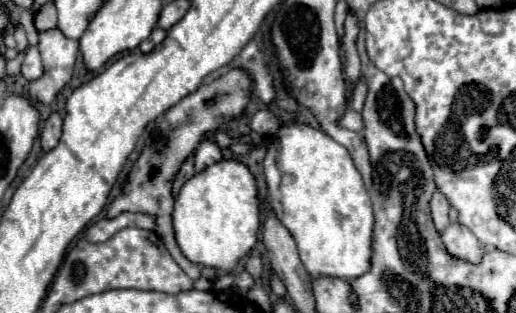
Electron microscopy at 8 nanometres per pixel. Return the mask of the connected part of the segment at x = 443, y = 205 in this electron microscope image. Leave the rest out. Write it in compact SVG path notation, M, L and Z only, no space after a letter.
M438 190L434 192L432 196L432 202L430 202L430 208L432 208L432 220L436 224L436 230L444 230L444 226L450 224L450 218L448 218L448 210L450 210L450 202L446 200L444 194L440 194Z

